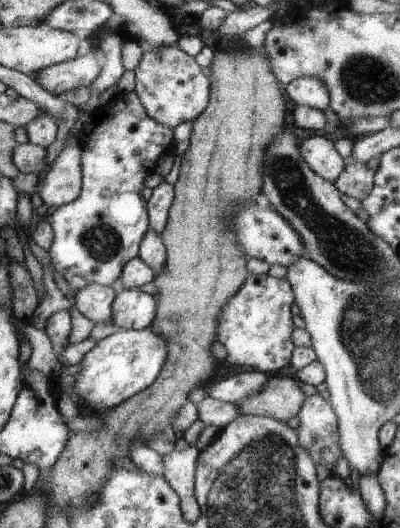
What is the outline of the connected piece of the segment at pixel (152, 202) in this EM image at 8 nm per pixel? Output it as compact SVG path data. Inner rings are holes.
M162 181L151 190L151 196L146 201L146 214L148 218L148 229L155 234L161 234L169 216L169 206L174 198L171 184Z

